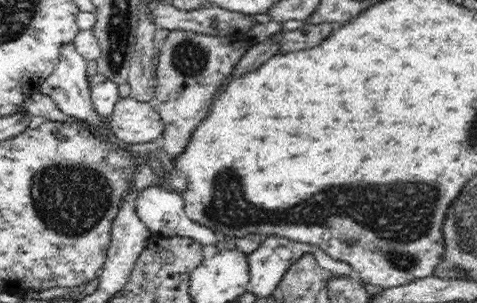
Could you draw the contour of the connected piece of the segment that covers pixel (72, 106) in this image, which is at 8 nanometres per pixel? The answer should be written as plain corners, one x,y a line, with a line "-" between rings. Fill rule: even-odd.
66,45
61,50
61,57
58,59
58,64
54,71
40,85
40,93
48,95
52,101
58,106
58,109
68,115
74,117
82,123
88,123
92,129
96,129
95,136
103,139
105,143
110,143
110,139
106,134
98,132
98,127
102,127
107,121
100,118
100,114
94,109
94,104
91,100
90,89
88,89
88,80
86,76
86,66
88,60
84,59
76,50
74,45

